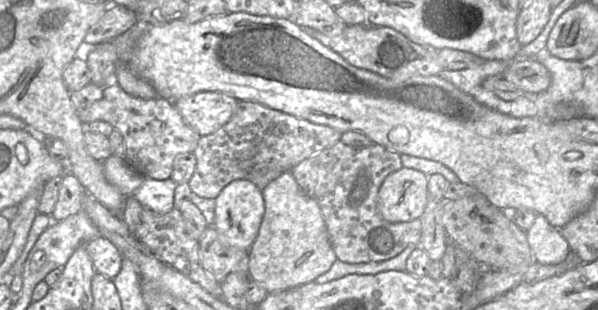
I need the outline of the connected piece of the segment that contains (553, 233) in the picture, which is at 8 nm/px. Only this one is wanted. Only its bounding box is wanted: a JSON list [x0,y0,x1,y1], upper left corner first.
[527,214,570,265]

